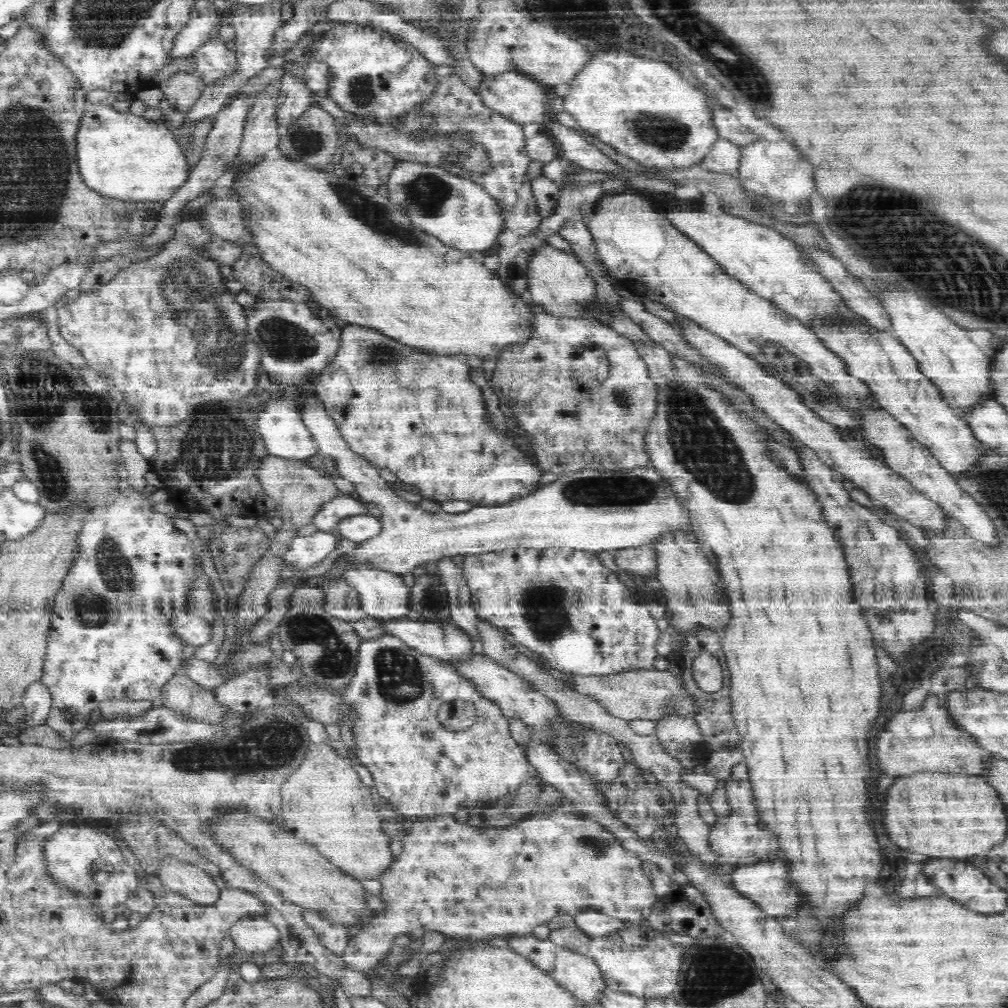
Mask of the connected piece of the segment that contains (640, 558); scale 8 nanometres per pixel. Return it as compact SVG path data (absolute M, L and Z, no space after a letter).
M646 545L636 548L620 549L614 552L614 559L616 564L620 566L621 570L628 573L637 573L647 577L649 574L652 578L657 578L659 570L659 551L656 550L655 545Z

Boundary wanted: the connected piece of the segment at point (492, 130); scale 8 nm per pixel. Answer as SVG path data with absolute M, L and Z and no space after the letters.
M440 65L438 69L442 84L436 90L435 96L418 112L408 113L406 120L400 122L398 128L406 125L408 129L418 129L418 131L424 132L424 135L431 135L436 131L459 132L460 129L470 131L476 141L482 141L488 147L495 170L480 176L474 175L474 173L464 174L460 169L452 169L452 166L444 166L444 168L452 174L465 176L478 182L488 190L491 196L498 198L503 203L504 209L507 210L508 230L519 237L532 234L532 230L536 230L541 216L533 192L533 181L529 176L529 166L533 159L528 152L528 147L526 147L528 146L528 138L524 134L524 126L516 119L504 116L500 111L488 105L484 101L484 95L468 85L456 73L455 68Z

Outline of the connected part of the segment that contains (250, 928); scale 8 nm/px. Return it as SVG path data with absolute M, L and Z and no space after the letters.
M265 916L240 919L230 930L237 950L247 953L269 953L281 946L280 932Z

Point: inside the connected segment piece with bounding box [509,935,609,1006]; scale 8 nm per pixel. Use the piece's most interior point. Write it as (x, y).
(580, 973)

